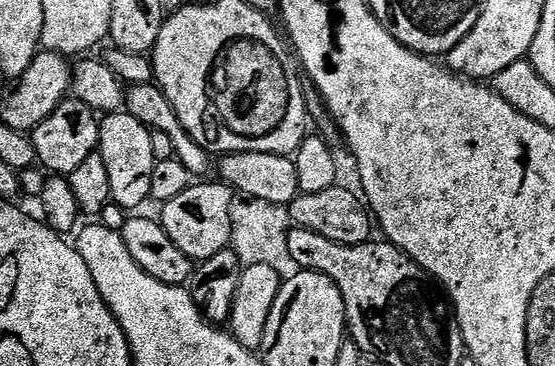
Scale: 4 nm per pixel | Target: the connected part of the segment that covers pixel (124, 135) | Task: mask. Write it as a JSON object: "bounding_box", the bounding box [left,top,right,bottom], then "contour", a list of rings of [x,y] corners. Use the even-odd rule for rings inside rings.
{"bounding_box":[98,109,157,213],"contour":[[[126,109],[104,114],[99,121],[98,155],[105,161],[109,173],[111,202],[122,207],[127,213],[134,212],[143,202],[151,199],[153,169],[157,162],[155,143],[151,140],[152,128],[147,127]]]}

